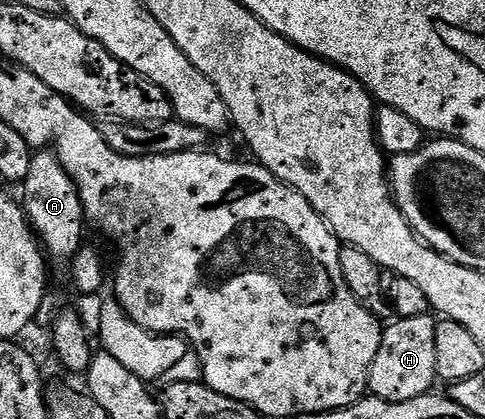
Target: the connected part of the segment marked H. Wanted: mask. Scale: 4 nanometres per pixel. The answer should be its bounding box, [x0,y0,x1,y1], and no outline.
[368,314,438,403]

